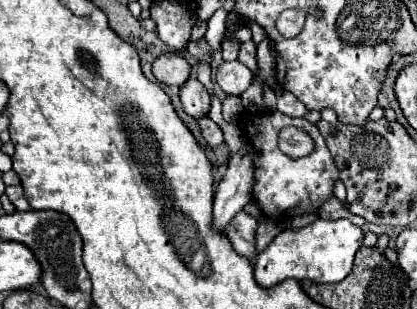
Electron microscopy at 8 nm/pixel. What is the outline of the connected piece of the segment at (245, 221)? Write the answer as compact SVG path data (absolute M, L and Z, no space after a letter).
M240 211L232 221L230 225L226 227L226 237L230 239L234 251L242 257L248 257L252 259L256 253L254 253L254 233L256 233L256 219L246 215L244 211Z

